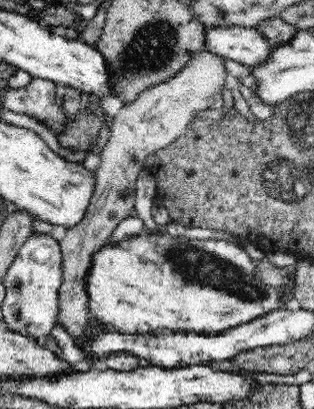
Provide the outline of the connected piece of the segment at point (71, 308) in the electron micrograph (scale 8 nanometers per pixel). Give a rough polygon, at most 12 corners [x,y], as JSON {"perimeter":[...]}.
{"perimeter":[[204,47],[121,105],[82,224],[58,238],[57,323],[84,335],[92,254],[135,206],[145,159],[221,104],[226,59]]}

